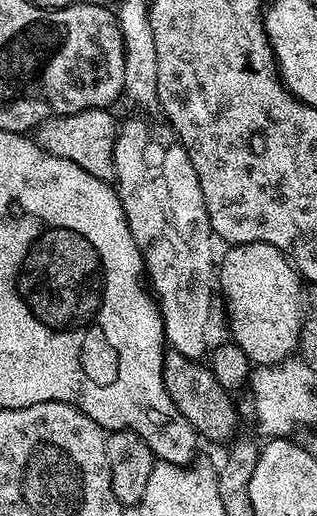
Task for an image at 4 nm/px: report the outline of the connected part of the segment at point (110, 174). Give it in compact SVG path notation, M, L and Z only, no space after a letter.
M98 107L85 109L72 115L51 115L39 124L33 138L53 157L61 157L65 161L73 161L73 165L81 165L85 173L93 173L98 179L114 180L114 143L117 130L117 119L111 116L110 110Z

